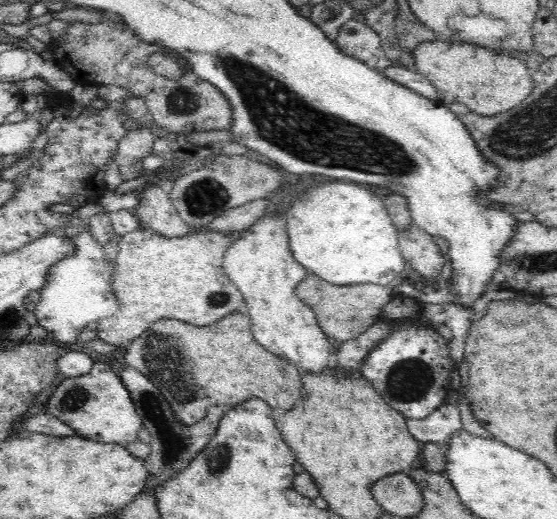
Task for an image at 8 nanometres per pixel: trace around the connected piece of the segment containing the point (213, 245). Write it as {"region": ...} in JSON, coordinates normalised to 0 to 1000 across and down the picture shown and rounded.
{"region":[[[255,434],[219,455],[199,539],[212,570],[214,599],[183,615],[174,649],[214,669],[251,649],[284,615],[320,615],[345,626],[377,626],[391,615],[436,597],[434,563],[404,530],[400,497],[422,455],[355,443],[327,457],[300,459]]]}

